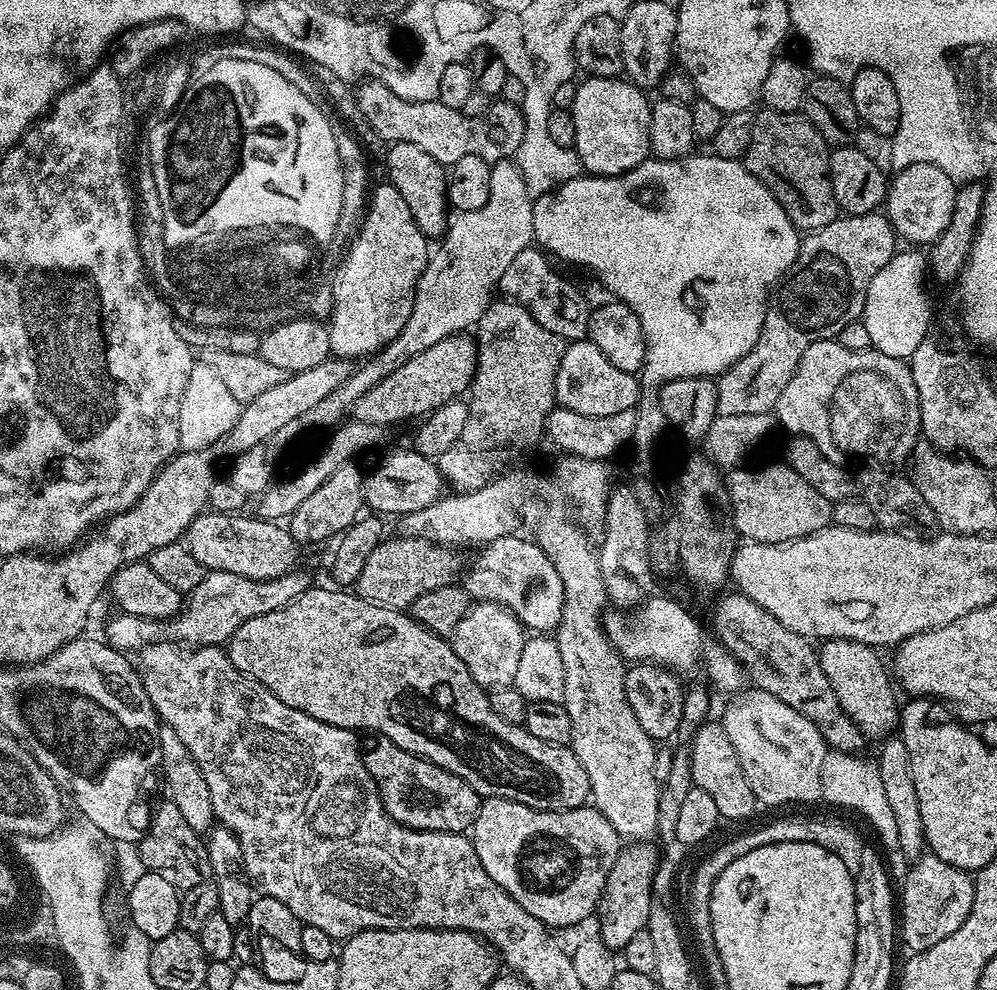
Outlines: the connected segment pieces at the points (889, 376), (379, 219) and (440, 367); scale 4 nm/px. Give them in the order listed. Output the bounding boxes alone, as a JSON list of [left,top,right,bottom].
[[774,339,922,466],[327,182,429,358],[350,334,475,426]]

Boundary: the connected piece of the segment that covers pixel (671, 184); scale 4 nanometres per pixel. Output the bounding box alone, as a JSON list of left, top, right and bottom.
[534,154,802,386]

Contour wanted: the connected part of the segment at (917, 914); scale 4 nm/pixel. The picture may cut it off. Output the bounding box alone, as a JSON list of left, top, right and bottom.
[898,854,976,953]

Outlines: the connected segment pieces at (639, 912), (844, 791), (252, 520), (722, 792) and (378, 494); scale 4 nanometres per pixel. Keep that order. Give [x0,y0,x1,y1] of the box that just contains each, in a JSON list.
[[598,842,658,950],[820,751,898,850],[182,510,298,580],[687,722,758,821],[364,446,446,518]]

